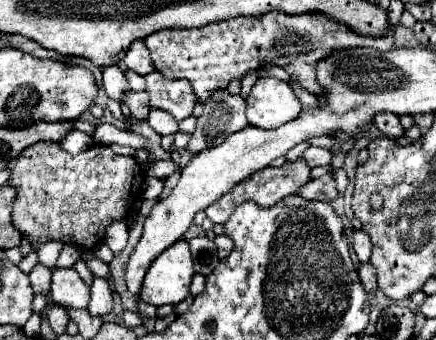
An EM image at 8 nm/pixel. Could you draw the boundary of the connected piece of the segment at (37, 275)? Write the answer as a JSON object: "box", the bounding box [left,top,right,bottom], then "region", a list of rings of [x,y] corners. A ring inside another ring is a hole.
{"box":[29,264,51,300],"region":[[[37,264],[33,268],[33,272],[29,274],[31,278],[31,284],[33,284],[33,290],[35,294],[45,294],[45,298],[49,300],[49,286],[51,286],[51,270],[45,268],[43,264]]]}

